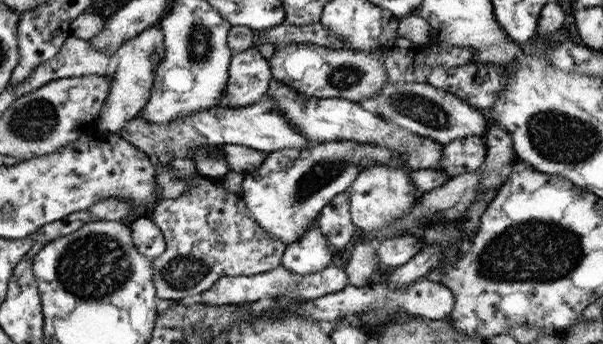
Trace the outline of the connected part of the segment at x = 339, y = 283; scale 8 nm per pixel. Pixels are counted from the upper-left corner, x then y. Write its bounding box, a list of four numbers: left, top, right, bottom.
[197,264,348,305]

